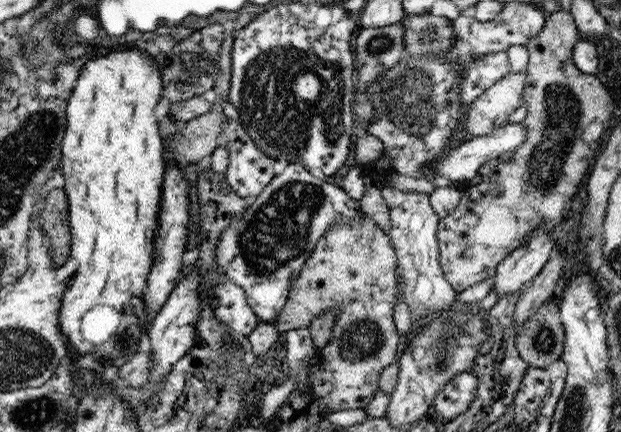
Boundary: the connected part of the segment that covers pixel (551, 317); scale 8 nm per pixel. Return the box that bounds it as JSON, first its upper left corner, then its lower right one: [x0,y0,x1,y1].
[515,302,565,369]

